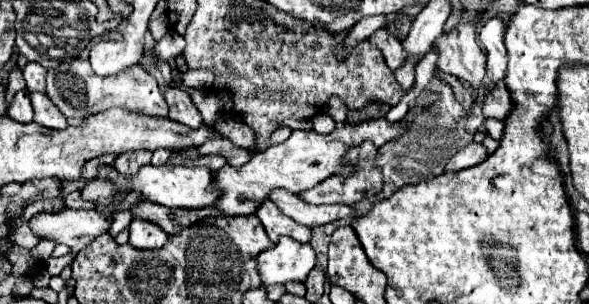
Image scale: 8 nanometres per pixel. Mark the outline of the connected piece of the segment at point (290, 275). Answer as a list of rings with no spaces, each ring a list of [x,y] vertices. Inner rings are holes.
[[[280,237],[274,247],[258,255],[258,275],[262,285],[284,285],[288,281],[304,281],[314,269],[316,253],[308,243]]]

